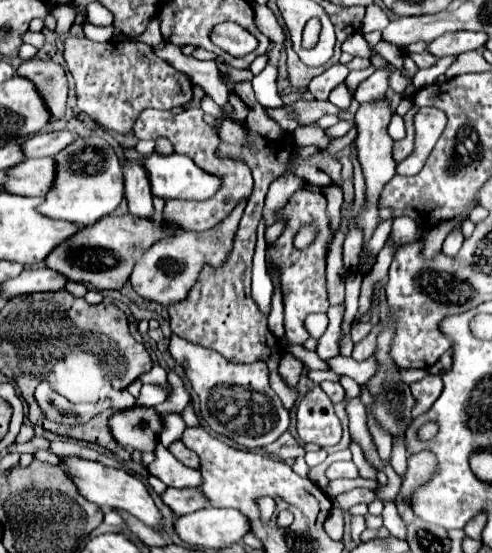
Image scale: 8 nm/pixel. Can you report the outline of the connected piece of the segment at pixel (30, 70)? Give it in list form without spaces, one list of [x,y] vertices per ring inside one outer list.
[[[27,60],[17,68],[17,76],[23,76],[31,80],[43,98],[51,120],[63,118],[67,110],[67,76],[65,70],[55,62],[43,62],[43,60]]]

